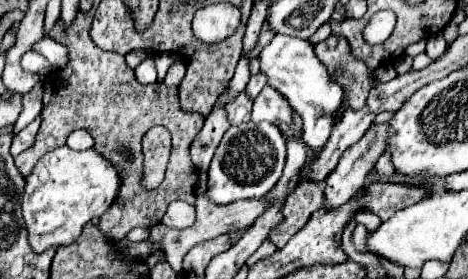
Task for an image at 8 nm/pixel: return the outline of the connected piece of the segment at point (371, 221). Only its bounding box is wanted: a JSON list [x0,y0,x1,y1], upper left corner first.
[354,209,382,231]

